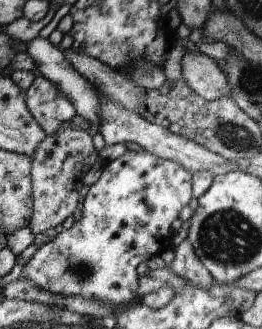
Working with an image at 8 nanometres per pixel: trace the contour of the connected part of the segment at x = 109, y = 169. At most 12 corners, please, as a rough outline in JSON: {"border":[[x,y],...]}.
{"border":[[147,150],[104,164],[82,218],[21,277],[108,311],[191,201]]}

